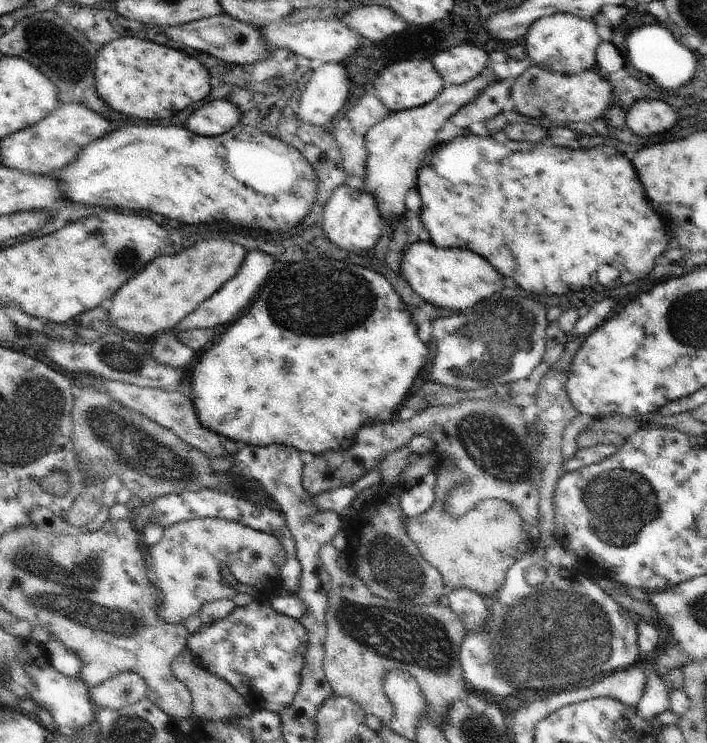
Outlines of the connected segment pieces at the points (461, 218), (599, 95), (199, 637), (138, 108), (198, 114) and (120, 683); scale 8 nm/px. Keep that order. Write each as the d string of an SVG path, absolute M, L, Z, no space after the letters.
M456 136L434 146L427 162L418 169L416 186L422 201L421 217L432 243L443 249L472 250L486 258L502 276L512 278L534 294L570 296L574 286L592 290L592 286L598 286L598 270L604 264L620 272L608 290L642 280L672 238L670 228L662 228L664 222L654 212L656 206L648 206L630 160L609 146L576 152L546 144L504 144L492 136Z
M530 65L510 84L510 97L514 100L513 110L526 115L533 121L548 119L561 124L586 122L592 124L602 118L614 104L612 86L607 78L598 74L596 68L580 71L575 75L546 70L541 66Z
M255 598L248 606L235 607L226 618L208 625L203 624L198 632L189 634L185 646L192 651L196 663L210 674L229 682L253 710L266 709L280 715L292 704L300 688L308 642L308 631L300 621L277 611L265 599Z
M120 37L103 45L94 64L94 84L100 98L118 112L146 120L176 116L190 104L204 100L214 84L209 70L196 57L138 37Z
M218 99L195 110L187 119L186 128L205 137L217 137L232 130L241 115L235 104Z
M126 671L89 687L89 697L96 709L108 707L117 711L144 698L147 688L146 681L140 675Z

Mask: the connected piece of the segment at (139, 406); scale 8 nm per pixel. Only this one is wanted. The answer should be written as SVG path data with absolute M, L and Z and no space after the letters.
M106 380L107 393L112 395L118 402L126 405L132 410L141 412L144 416L151 418L165 429L175 432L182 440L188 444L199 448L204 454L211 458L220 458L228 454L222 446L222 435L216 434L202 426L198 420L197 412L191 398L184 396L184 394L175 390L151 389L148 387L137 387L136 385L129 385L120 381Z

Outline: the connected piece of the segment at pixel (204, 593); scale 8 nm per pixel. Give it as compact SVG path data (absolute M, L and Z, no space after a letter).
M202 517L164 528L162 540L149 547L149 553L151 562L146 563L145 571L163 594L158 614L163 621L176 624L198 614L204 604L235 594L223 581L220 570L228 568L236 582L262 590L278 580L287 559L286 549L276 535L220 517Z

